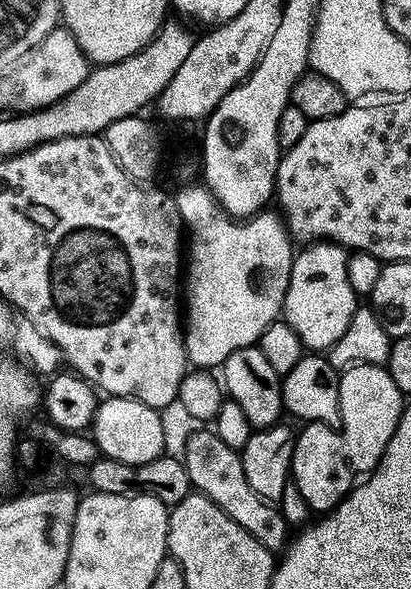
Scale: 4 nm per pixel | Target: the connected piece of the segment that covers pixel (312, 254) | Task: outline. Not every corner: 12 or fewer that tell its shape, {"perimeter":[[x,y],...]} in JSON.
{"perimeter":[[345,246],[296,250],[283,320],[298,337],[336,339],[359,298]]}

